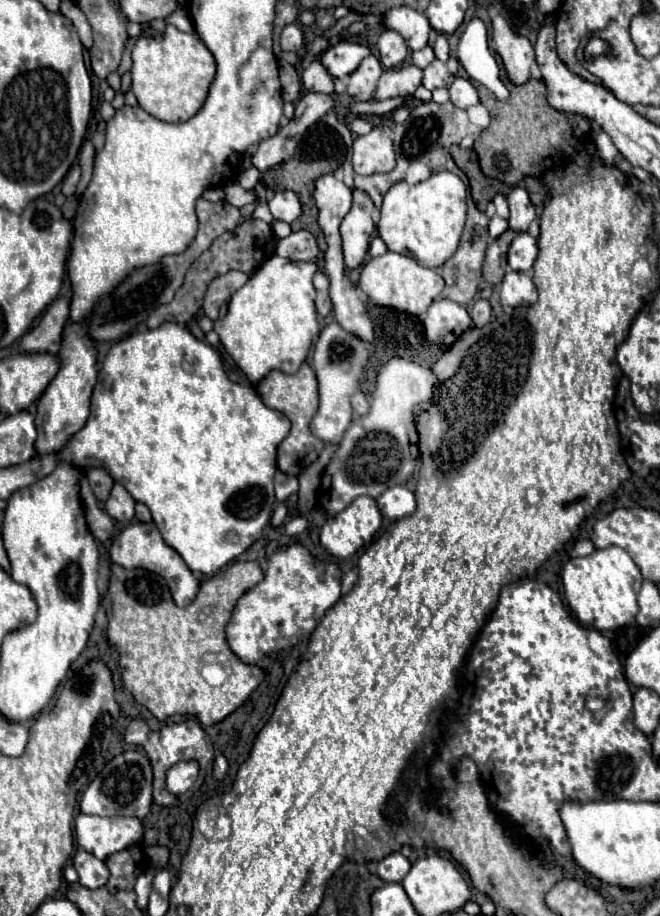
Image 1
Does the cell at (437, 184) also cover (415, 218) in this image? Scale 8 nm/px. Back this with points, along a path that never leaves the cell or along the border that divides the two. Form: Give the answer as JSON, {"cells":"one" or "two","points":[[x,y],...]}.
{"cells":"one","points":[[429,203]]}

